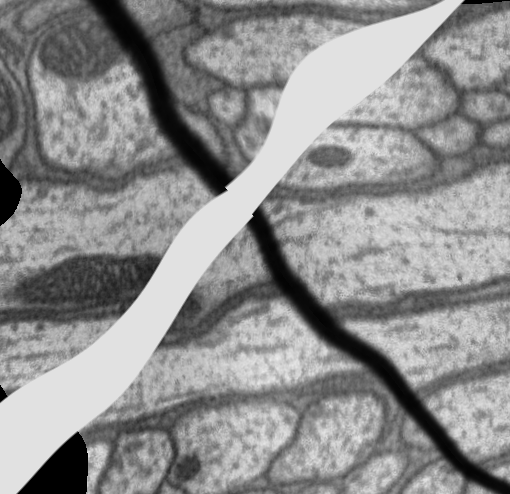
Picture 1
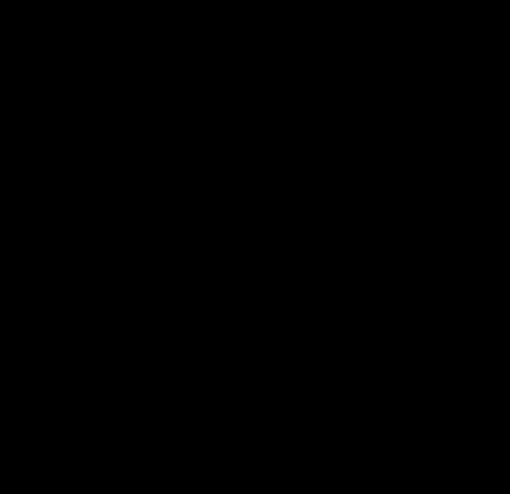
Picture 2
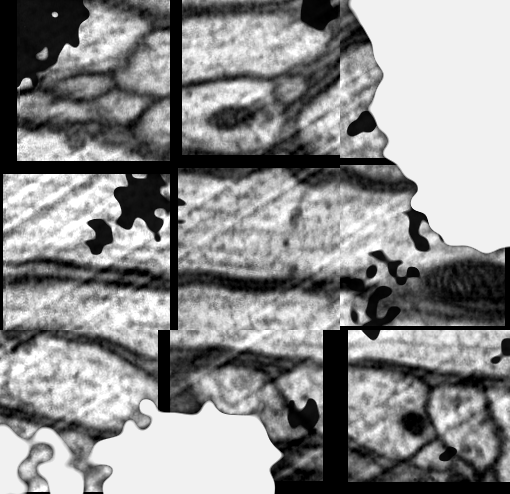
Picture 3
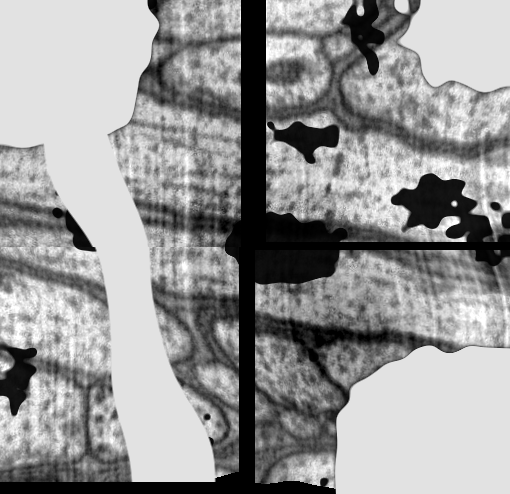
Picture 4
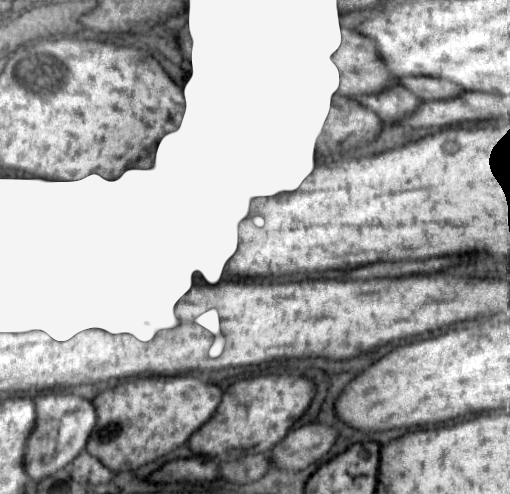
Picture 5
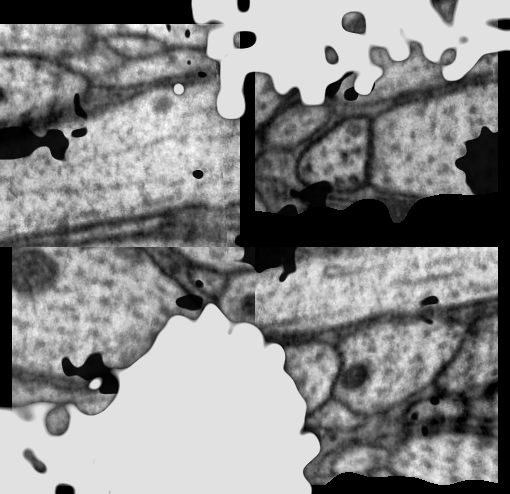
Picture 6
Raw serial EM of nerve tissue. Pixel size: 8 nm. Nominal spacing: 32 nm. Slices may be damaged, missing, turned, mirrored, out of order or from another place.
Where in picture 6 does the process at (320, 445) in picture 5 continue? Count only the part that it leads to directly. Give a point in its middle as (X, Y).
(289, 127)

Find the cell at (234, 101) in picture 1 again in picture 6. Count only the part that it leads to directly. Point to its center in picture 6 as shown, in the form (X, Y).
(211, 283)

